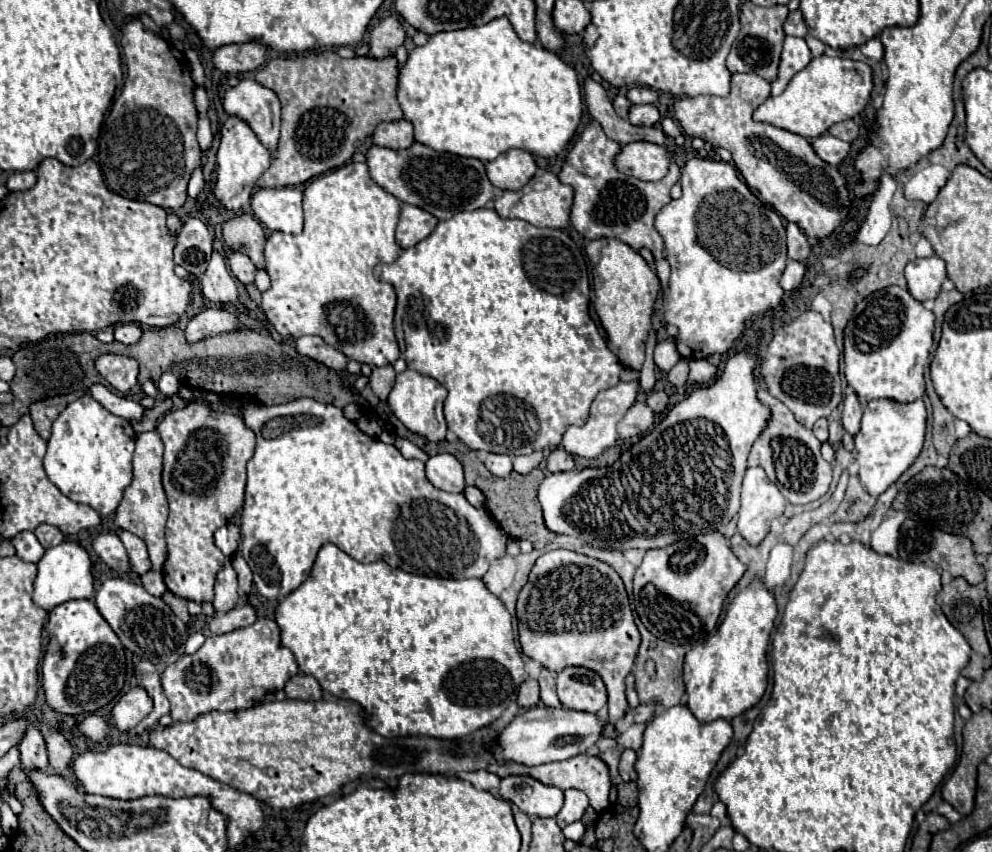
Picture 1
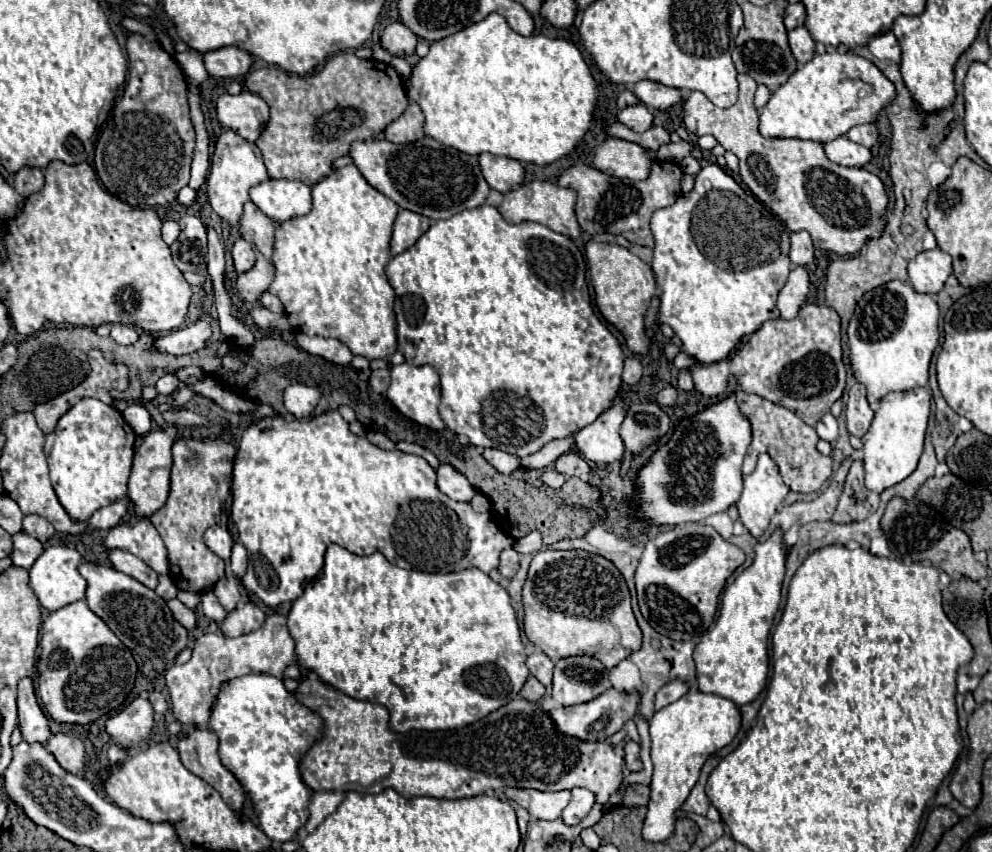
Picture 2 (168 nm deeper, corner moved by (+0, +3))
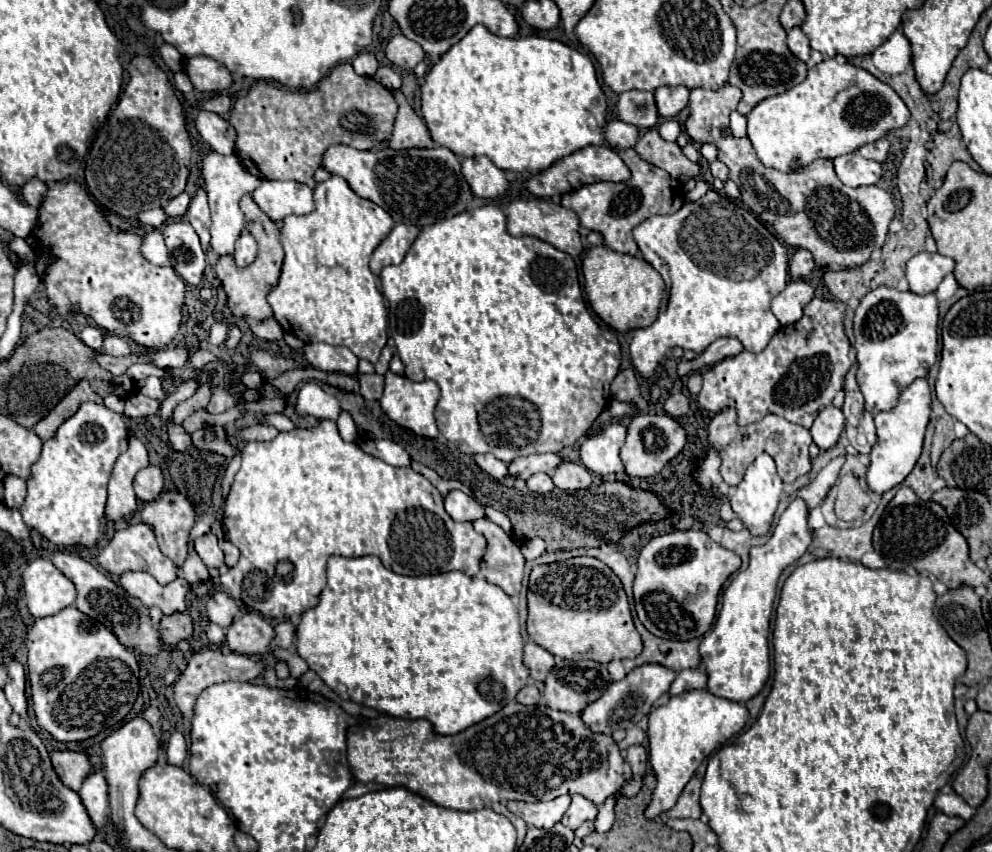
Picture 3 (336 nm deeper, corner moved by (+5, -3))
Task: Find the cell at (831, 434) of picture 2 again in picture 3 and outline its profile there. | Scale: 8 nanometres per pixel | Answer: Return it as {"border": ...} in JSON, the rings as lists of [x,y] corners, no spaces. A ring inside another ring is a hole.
{"border":[[[828,406],[816,416],[816,420],[810,428],[810,434],[812,434],[812,438],[814,438],[814,442],[818,444],[820,450],[828,450],[828,448],[836,446],[842,430],[844,430],[842,410]]]}

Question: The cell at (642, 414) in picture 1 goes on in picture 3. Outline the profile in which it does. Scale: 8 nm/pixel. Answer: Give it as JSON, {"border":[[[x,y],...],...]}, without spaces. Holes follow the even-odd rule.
{"border":[[[640,412],[628,424],[628,434],[620,450],[620,458],[626,466],[628,476],[648,478],[648,476],[658,474],[666,466],[666,462],[672,460],[684,448],[684,444],[686,444],[686,432],[672,416]]]}

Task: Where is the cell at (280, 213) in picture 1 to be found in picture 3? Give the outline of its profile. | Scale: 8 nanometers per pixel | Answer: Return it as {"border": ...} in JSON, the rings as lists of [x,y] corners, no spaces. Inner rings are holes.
{"border":[[[264,180],[262,186],[252,192],[252,198],[258,204],[258,208],[274,222],[284,220],[290,214],[302,216],[314,210],[312,188],[294,180],[288,182]]]}

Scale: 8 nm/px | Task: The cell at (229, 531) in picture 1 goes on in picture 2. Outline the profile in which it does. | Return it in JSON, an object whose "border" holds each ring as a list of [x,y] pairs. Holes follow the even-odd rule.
{"border":[[[211,526],[211,528],[207,528],[205,534],[203,534],[203,542],[219,558],[223,558],[225,562],[229,560],[231,546],[233,546],[233,538],[227,532],[227,528],[223,528],[223,526]]]}

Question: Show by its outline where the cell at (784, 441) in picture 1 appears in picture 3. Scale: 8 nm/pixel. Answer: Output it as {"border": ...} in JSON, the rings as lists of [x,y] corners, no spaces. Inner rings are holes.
{"border":[[[724,408],[708,424],[708,442],[720,450],[720,454],[722,454],[720,474],[722,474],[724,482],[730,486],[738,486],[742,482],[746,468],[756,458],[756,452],[766,452],[774,458],[778,476],[782,478],[784,484],[792,484],[794,480],[798,480],[800,476],[804,476],[812,470],[810,456],[808,456],[808,446],[812,444],[810,432],[798,424],[788,422],[782,416],[776,416],[776,414],[768,414],[762,420],[750,424],[748,428],[742,428],[738,424],[736,410]]]}

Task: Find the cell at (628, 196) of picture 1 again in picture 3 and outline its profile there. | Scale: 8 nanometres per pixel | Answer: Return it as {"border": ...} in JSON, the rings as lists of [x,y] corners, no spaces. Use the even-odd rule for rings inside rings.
{"border":[[[634,150],[622,152],[622,158],[630,166],[630,172],[632,172],[630,180],[620,182],[620,184],[614,184],[614,182],[586,184],[572,192],[562,194],[560,202],[566,208],[576,210],[576,214],[580,218],[580,234],[582,236],[598,232],[604,236],[606,244],[612,250],[628,254],[628,256],[636,256],[638,244],[632,236],[632,230],[650,216],[674,214],[684,204],[684,192],[682,192],[682,184],[676,178],[672,178],[666,170],[644,162]]]}

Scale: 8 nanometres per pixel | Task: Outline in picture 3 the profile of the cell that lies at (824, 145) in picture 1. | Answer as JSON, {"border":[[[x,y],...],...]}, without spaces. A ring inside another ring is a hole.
{"border":[[[844,154],[832,160],[838,178],[846,186],[868,186],[876,184],[880,178],[880,164],[862,158],[860,154]]]}

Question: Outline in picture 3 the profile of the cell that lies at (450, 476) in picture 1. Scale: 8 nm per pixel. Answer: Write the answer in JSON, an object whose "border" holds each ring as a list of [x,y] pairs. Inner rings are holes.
{"border":[[[452,490],[444,494],[444,508],[458,522],[472,522],[484,516],[484,510],[474,500],[470,500],[468,494],[460,490]]]}

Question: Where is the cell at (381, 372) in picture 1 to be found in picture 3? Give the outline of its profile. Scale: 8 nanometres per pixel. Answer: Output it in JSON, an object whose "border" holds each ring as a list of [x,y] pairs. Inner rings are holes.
{"border":[[[362,374],[362,376],[358,376],[358,382],[360,382],[360,394],[366,400],[380,400],[382,390],[384,390],[384,376]]]}

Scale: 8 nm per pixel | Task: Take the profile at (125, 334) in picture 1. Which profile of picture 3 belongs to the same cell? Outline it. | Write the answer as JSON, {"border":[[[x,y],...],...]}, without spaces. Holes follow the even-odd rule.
{"border":[[[108,334],[104,338],[104,352],[110,354],[110,356],[128,356],[130,354],[130,344],[128,344],[126,338]]]}

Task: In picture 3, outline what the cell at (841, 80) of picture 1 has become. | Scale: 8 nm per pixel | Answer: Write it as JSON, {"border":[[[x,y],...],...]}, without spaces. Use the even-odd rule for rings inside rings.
{"border":[[[826,58],[820,64],[808,68],[804,82],[792,86],[784,94],[766,98],[748,114],[748,138],[764,166],[776,170],[792,170],[816,158],[836,158],[840,154],[856,152],[860,146],[886,136],[888,130],[904,126],[908,118],[910,110],[888,84],[846,60],[840,62],[838,58]]]}

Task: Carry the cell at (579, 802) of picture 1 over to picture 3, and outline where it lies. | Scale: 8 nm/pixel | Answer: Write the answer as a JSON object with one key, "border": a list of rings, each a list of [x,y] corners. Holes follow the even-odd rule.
{"border":[[[574,794],[570,808],[566,810],[566,814],[562,818],[562,824],[568,826],[568,828],[572,828],[572,830],[576,830],[582,822],[594,820],[596,818],[596,812],[598,812],[598,808],[590,800],[586,800],[580,794]]]}

